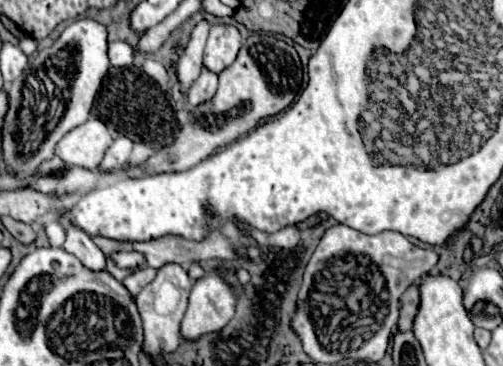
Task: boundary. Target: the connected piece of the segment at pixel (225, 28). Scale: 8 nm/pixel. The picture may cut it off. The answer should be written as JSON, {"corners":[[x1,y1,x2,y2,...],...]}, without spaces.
{"corners":[[213,25,209,31,203,65,211,73,219,75,227,65,231,65,243,45,241,33,233,25]]}

